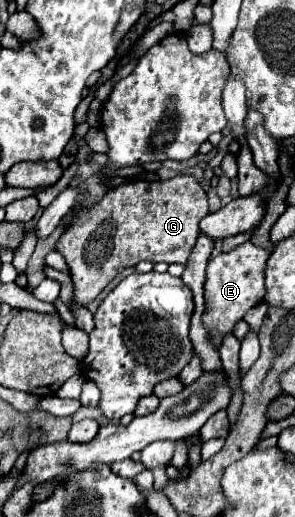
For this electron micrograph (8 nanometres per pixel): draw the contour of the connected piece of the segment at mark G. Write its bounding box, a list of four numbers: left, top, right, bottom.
[54,174,208,308]

